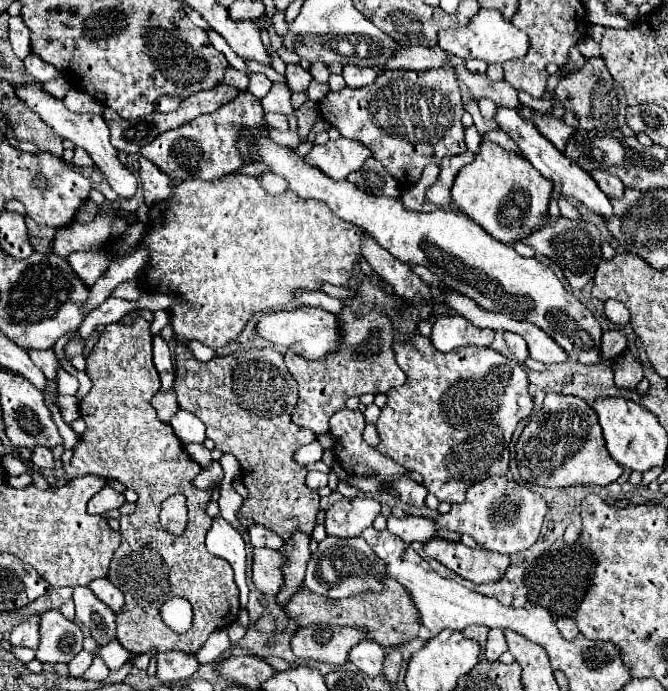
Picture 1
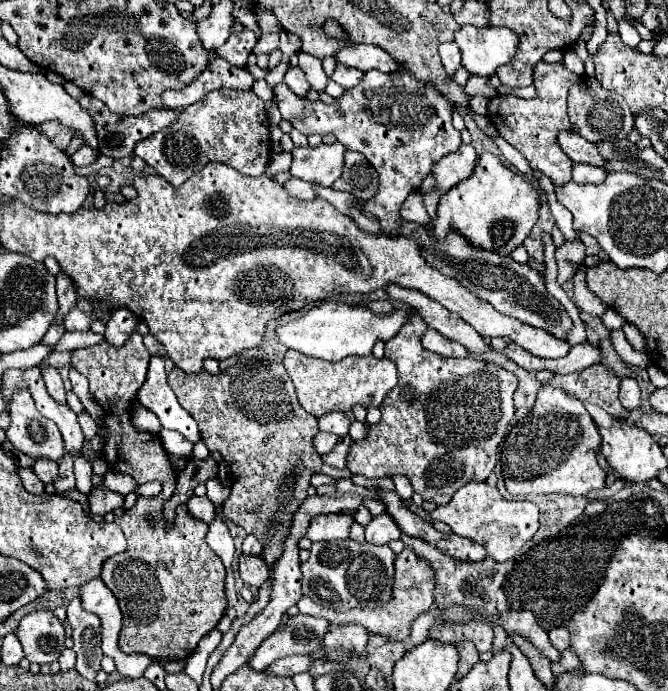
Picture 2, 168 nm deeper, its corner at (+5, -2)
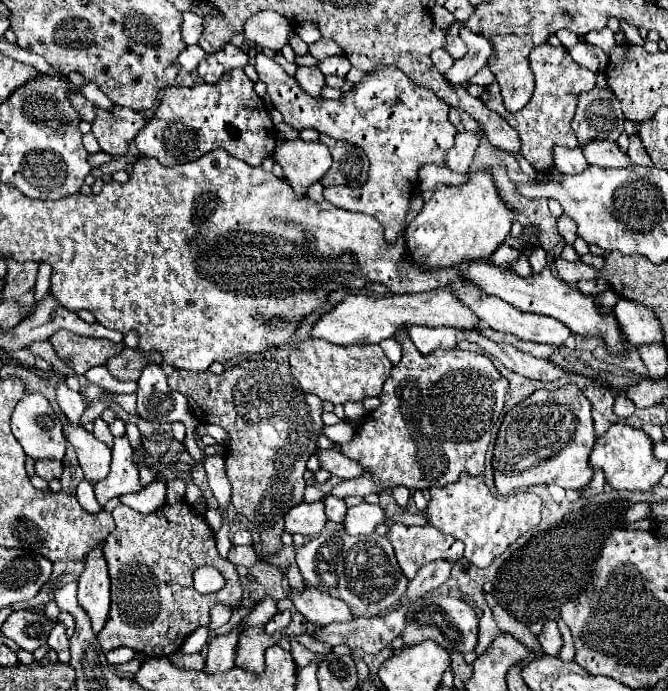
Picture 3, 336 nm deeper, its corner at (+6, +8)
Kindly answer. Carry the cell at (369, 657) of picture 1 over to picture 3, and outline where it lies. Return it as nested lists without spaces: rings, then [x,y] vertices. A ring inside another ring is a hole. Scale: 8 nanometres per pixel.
[[[305,586],[301,592],[289,590],[289,598],[309,622],[315,622],[321,626],[331,622],[347,622],[353,618],[351,610],[343,600],[331,598],[329,594],[323,594],[311,586]]]

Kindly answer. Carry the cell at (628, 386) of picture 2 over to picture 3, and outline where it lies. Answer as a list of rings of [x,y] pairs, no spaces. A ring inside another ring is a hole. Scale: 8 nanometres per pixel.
[[[617,394],[615,396],[615,414],[619,418],[629,418],[633,412],[635,412],[635,404],[629,400],[629,398],[623,398],[623,394]]]

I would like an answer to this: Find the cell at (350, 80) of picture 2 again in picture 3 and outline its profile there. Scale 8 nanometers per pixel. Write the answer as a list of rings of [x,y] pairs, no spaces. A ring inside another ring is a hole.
[[[339,54],[339,56],[331,56],[323,62],[319,62],[319,70],[325,76],[347,76],[347,72],[351,70],[351,62],[347,62],[347,58],[343,58],[343,54]]]

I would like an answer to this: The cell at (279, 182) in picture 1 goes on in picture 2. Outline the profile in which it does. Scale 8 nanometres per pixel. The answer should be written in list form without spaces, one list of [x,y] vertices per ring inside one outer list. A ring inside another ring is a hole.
[[[290,178],[290,180],[284,184],[284,188],[286,188],[292,196],[296,196],[296,198],[300,198],[300,200],[312,200],[312,198],[316,198],[316,194],[314,194],[314,190],[312,190],[312,184],[308,184],[308,182],[304,182],[304,180],[298,180],[298,178]]]

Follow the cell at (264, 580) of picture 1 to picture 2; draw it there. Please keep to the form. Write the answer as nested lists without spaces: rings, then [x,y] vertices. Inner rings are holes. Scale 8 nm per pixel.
[[[240,556],[240,578],[252,588],[260,588],[268,580],[268,564],[262,556]]]

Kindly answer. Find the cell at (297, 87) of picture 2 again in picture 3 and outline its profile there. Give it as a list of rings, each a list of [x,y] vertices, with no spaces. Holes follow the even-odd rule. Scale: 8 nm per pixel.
[[[313,66],[313,68],[297,68],[295,78],[297,78],[299,86],[303,86],[303,90],[307,94],[311,94],[313,98],[321,96],[321,90],[325,86],[325,76],[317,70],[317,66]]]

